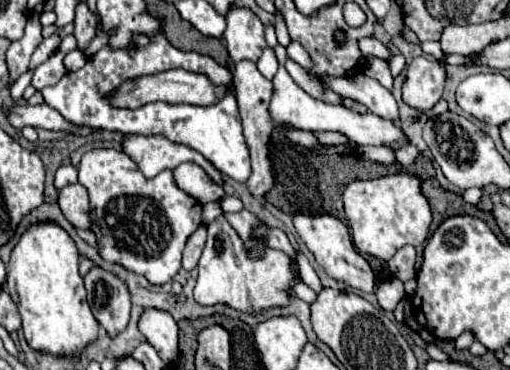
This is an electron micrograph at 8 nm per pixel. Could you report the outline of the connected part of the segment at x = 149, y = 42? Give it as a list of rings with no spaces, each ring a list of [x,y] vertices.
[[[157,34],[155,38],[147,36],[135,36],[133,40],[139,48],[137,50],[125,50],[117,52],[109,46],[101,48],[93,56],[87,58],[87,64],[77,72],[67,72],[59,84],[51,88],[43,88],[41,96],[47,106],[55,108],[63,118],[67,118],[73,124],[85,124],[91,128],[101,130],[113,130],[123,134],[161,134],[173,142],[187,144],[193,150],[201,152],[217,170],[221,170],[225,176],[247,182],[251,176],[251,162],[249,162],[249,146],[243,136],[241,118],[237,100],[233,94],[225,96],[215,106],[189,106],[189,104],[145,104],[137,110],[127,108],[113,108],[109,100],[105,100],[105,94],[117,88],[121,80],[143,76],[143,74],[157,74],[171,68],[185,68],[191,72],[207,74],[209,80],[215,84],[231,84],[231,72],[229,68],[221,68],[215,60],[209,60],[209,56],[201,56],[195,52],[181,52],[173,48],[163,34]]]

